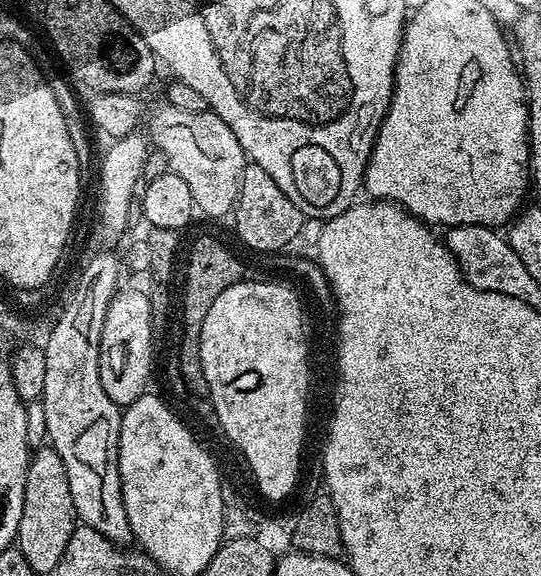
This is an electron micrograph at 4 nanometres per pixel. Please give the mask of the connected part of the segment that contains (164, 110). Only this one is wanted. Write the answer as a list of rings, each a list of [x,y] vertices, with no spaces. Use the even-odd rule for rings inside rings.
[[[162,106],[152,113],[147,123],[146,134],[153,147],[165,153],[170,171],[189,185],[189,193],[193,193],[193,201],[200,212],[215,219],[230,216],[239,196],[243,168],[249,162],[241,149],[241,141],[237,141],[233,129],[210,109],[189,113],[189,109]]]

